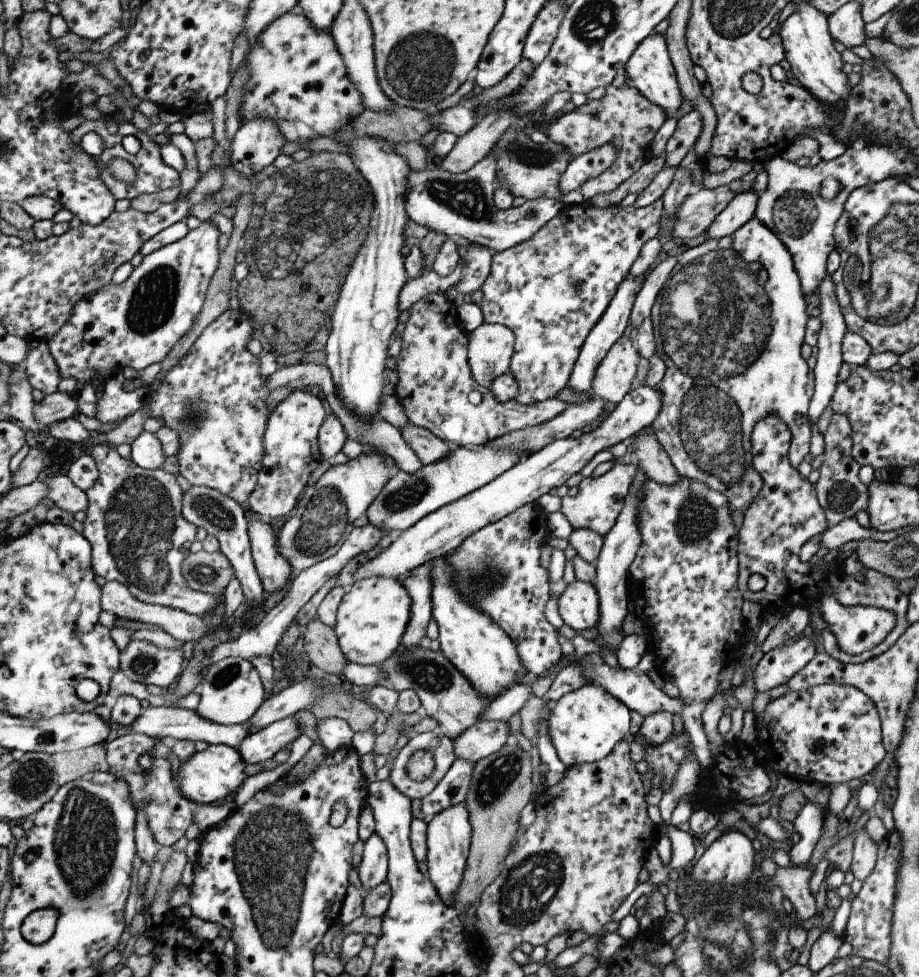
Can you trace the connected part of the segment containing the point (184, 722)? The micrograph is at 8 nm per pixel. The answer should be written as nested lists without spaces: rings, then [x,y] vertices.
[[[145,705],[143,713],[131,724],[134,734],[142,734],[155,739],[164,736],[173,736],[176,740],[188,739],[196,742],[207,742],[209,745],[226,745],[237,749],[238,745],[250,733],[249,720],[239,725],[219,725],[202,718],[192,709],[181,709],[180,707],[152,707]]]

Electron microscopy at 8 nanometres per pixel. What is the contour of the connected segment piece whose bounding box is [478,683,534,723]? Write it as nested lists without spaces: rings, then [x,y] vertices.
[[[516,683],[506,689],[498,698],[494,699],[479,714],[478,721],[498,721],[508,723],[508,720],[520,712],[526,701],[534,696],[528,684]]]

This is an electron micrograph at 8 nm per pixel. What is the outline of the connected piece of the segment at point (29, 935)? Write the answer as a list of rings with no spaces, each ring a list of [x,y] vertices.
[[[40,909],[31,912],[21,926],[21,933],[24,940],[33,945],[43,945],[48,942],[55,931],[57,923],[57,910]]]

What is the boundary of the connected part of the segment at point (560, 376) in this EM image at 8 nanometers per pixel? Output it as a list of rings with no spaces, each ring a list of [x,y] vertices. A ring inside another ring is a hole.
[[[661,200],[649,204],[647,207],[635,209],[632,205],[625,208],[618,208],[612,205],[607,208],[594,208],[590,202],[576,204],[575,206],[561,204],[558,214],[549,220],[543,227],[540,227],[528,240],[507,248],[506,250],[494,253],[488,276],[484,279],[482,286],[482,300],[479,304],[483,312],[484,323],[500,323],[507,326],[515,334],[515,347],[511,358],[509,372],[518,383],[518,396],[516,401],[521,405],[535,405],[536,403],[556,397],[556,395],[567,385],[571,377],[573,366],[579,357],[582,345],[593,329],[593,326],[602,318],[604,311],[608,308],[610,301],[616,294],[618,285],[628,276],[630,267],[639,255],[641,246],[650,239],[660,236],[661,230]]]

